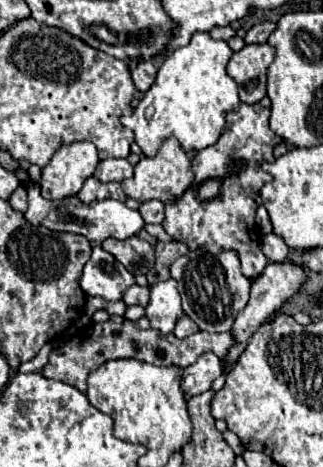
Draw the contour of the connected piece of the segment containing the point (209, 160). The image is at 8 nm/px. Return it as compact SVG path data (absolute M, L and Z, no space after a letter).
M242 103L238 111L228 113L226 127L220 135L220 139L214 145L198 151L198 155L192 159L192 169L194 169L196 179L174 203L166 205L166 219L162 223L162 227L166 229L166 233L170 237L184 241L190 249L204 247L210 253L220 253L224 249L238 251L238 257L242 261L242 273L248 279L258 277L258 273L262 273L262 269L268 265L268 259L260 249L260 233L256 231L256 223L254 223L256 209L258 209L256 197L258 197L262 185L266 181L270 181L270 175L262 169L262 163L274 161L272 151L278 143L282 143L282 137L278 137L270 129L268 119L270 119L270 109L262 107L260 103L254 103L254 105Z

